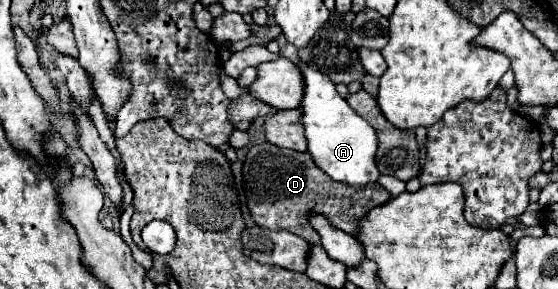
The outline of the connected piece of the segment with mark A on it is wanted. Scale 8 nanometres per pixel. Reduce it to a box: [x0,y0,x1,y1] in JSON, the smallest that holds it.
[299,63,381,187]

